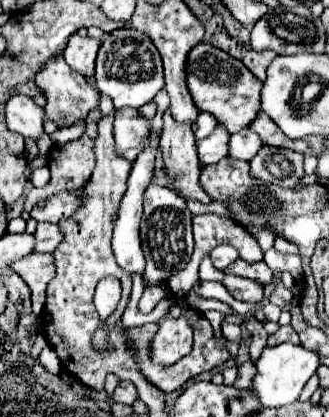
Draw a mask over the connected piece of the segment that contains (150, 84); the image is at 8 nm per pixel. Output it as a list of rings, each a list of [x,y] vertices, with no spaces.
[[[129,25],[123,29],[111,31],[103,37],[103,43],[97,53],[95,83],[103,95],[113,99],[113,105],[117,111],[121,107],[137,109],[137,107],[149,103],[157,95],[157,91],[165,85],[161,55],[157,51],[157,47],[153,47],[153,43],[147,35],[143,35],[141,31],[137,31]]]

